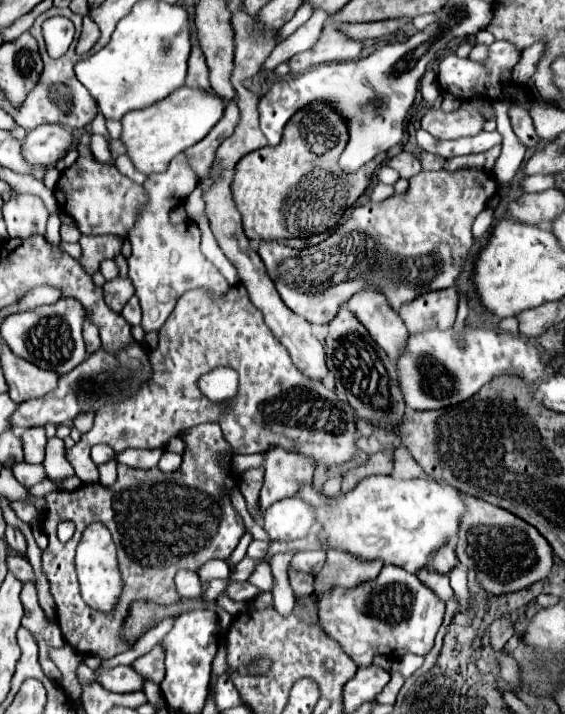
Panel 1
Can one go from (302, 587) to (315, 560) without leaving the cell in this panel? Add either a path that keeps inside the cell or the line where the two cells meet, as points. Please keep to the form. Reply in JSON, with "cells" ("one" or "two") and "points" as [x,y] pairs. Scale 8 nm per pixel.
{"cells":"two","points":[[288,568],[295,568],[295,570],[299,570],[300,572],[306,572],[307,574],[313,574],[314,576],[316,576]]}

